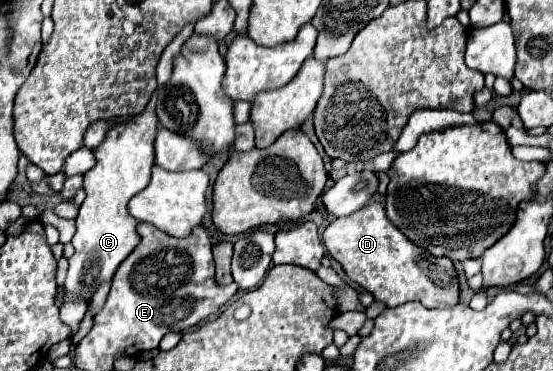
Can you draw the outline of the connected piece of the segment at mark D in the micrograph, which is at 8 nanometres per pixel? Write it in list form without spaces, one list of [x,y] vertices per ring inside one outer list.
[[[370,202],[362,210],[330,222],[324,230],[324,246],[328,254],[340,262],[346,276],[368,290],[376,302],[386,304],[386,308],[412,300],[426,308],[448,308],[458,304],[460,284],[452,260],[446,256],[436,258],[406,240],[406,236],[390,224],[380,202]]]

